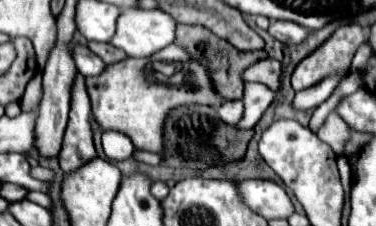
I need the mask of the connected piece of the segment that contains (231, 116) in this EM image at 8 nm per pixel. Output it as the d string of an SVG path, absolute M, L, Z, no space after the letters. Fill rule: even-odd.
M225 100L219 108L217 108L217 116L221 116L221 120L225 120L225 124L237 124L243 116L243 102L241 100Z

